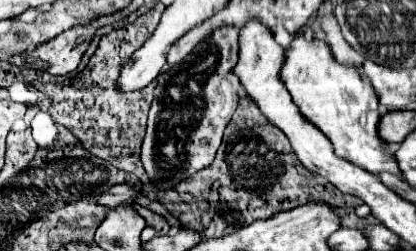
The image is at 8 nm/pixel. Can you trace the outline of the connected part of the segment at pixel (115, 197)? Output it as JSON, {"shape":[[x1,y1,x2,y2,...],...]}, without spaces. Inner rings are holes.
{"shape":[[121,183,121,185,113,185,109,191,105,191,103,195,97,197,97,203,107,205,107,207,115,207,121,203,129,203,139,195,139,187,129,185,129,183]]}

